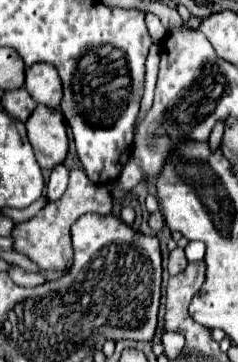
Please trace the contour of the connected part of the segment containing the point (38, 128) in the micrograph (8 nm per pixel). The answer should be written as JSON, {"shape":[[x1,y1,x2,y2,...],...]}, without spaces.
{"shape":[[39,104,33,110,31,118,25,122,25,126,39,166,43,170,53,170,57,164,63,164,69,148,61,108,49,108]]}

